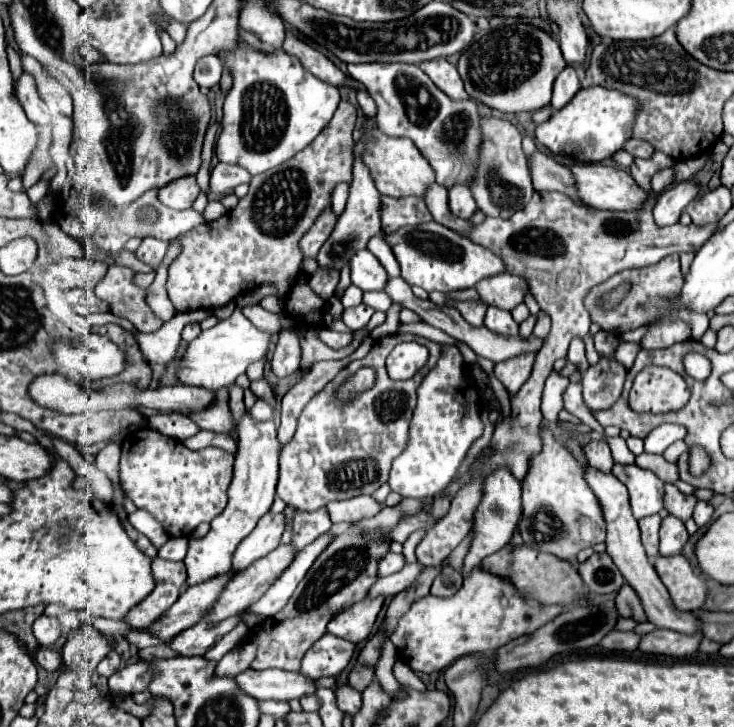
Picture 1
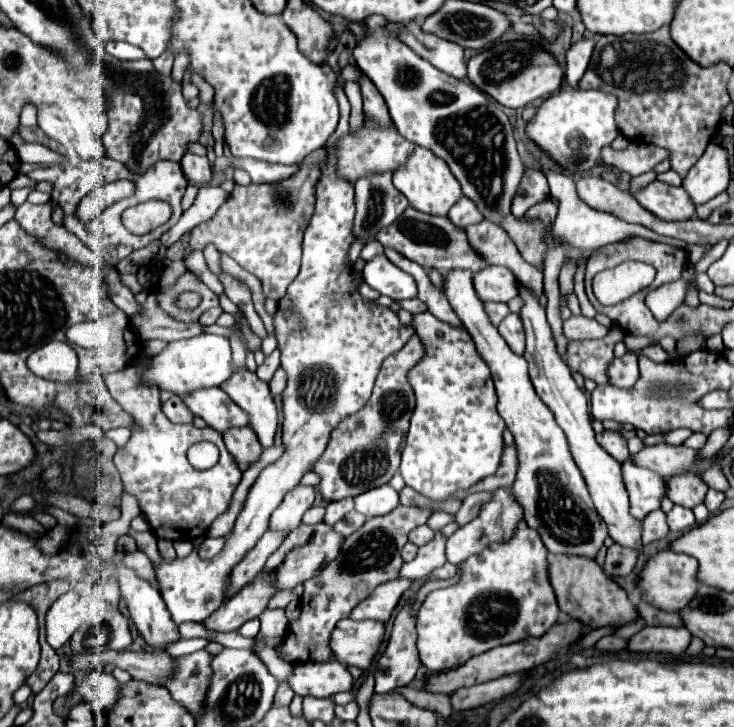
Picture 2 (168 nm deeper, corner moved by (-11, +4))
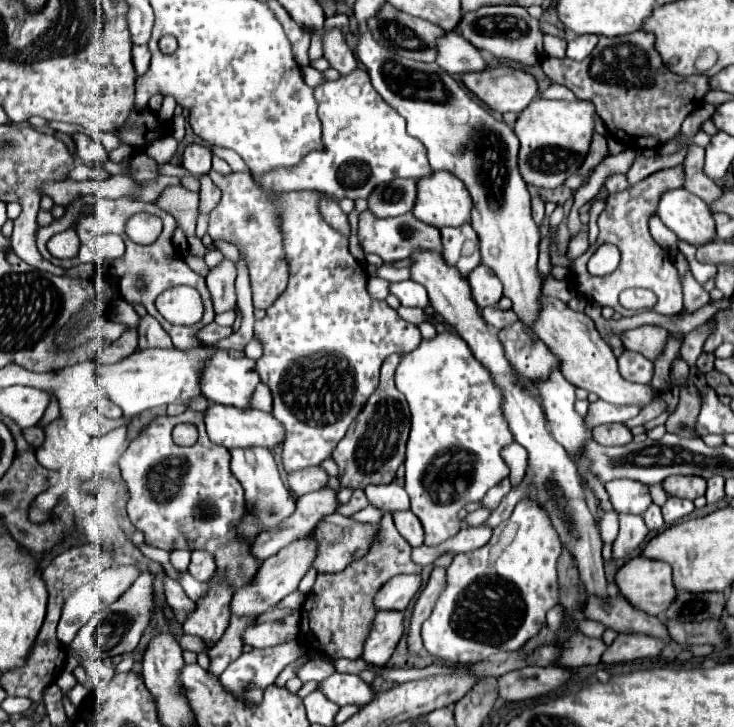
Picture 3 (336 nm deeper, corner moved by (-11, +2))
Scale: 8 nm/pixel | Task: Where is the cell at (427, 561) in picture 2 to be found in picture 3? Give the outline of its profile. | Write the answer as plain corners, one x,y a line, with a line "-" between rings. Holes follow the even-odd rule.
453,330
439,332
431,340
423,340
419,348
403,356
395,372
395,384
405,394
411,410
411,432
407,440
405,458
405,490
411,498
411,510
421,520
425,530
425,544
437,546
459,532
457,512
469,504
479,502
485,492
509,476
509,468
501,458
501,448
511,444
511,432
503,414
499,414
499,392
491,386
487,370
475,362
467,342

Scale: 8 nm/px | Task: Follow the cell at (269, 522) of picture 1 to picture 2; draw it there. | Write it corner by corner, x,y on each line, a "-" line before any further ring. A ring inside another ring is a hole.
303,484
295,486
271,514
269,528
295,530
301,524
301,516
305,514
305,510
313,506
315,492
317,492
315,486
303,486

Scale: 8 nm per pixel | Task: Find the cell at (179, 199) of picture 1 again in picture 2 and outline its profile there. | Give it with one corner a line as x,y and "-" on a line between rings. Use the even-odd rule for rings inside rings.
185,154
181,160
181,168
197,184
205,184
211,180
211,166
209,166
209,160
203,156

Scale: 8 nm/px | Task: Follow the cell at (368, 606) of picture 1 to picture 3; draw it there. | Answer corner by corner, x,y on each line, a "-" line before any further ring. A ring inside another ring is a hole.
395,576
373,598
375,610
405,610
409,600
421,588
421,576

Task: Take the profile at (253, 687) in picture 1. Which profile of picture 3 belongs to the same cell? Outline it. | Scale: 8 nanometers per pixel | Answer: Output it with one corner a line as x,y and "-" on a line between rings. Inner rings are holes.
331,674
323,682
319,682
317,690
329,698
331,702
345,706
345,704
359,704
365,706
367,702
373,700
375,692
371,690
369,684
365,684
359,676
355,674

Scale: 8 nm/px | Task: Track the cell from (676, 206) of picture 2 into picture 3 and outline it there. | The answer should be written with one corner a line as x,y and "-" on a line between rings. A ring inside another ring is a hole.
669,190
659,198
657,216
679,240
701,246
715,238
715,222
709,206
687,190

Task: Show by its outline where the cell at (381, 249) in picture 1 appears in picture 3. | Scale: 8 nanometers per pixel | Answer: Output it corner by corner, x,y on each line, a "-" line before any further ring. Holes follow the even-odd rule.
383,264
377,272
375,272
375,276
379,276
379,278
385,278
385,280
389,280
389,282
399,282
399,280
407,280
409,278
409,274
411,274
411,270
409,268
395,268
395,266
391,266
391,264

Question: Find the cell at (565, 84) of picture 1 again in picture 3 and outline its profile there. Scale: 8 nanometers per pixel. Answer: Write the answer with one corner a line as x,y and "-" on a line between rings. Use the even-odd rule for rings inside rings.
593,34
571,38
571,40
569,40
569,46
567,46
567,58
581,62
583,58
587,58
587,56
591,54
591,50
593,50
595,44
597,44
597,40
599,40
599,38
593,36

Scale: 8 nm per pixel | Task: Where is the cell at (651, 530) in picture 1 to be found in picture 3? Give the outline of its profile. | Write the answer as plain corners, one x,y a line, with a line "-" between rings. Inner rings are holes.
651,504
651,508
643,514
643,520
647,524
647,528
651,532
661,532
665,528
665,522
663,522
663,516
661,516
661,508
657,504

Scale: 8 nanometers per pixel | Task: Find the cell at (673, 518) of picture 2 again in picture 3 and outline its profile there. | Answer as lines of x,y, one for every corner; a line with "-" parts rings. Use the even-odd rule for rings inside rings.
671,496
663,506
663,520
665,520
667,526
673,526
677,520
691,514
693,510
695,510
695,506
693,506
691,500
681,500
681,498

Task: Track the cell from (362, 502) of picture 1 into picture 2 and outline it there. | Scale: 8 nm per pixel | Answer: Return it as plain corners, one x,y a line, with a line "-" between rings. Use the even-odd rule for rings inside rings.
389,484
355,496
355,510
365,514
367,518
383,516
383,514
395,510
397,506
399,506
399,494

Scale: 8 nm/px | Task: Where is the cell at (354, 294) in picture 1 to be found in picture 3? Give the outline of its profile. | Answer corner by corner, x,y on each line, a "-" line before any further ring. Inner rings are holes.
369,278
367,292
375,300
385,300
389,296
389,282
383,278

